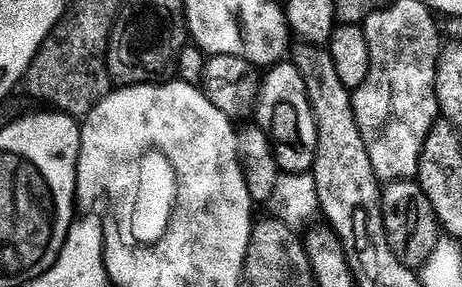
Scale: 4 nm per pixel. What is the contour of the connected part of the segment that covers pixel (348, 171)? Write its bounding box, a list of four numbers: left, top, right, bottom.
[292,43,382,225]

